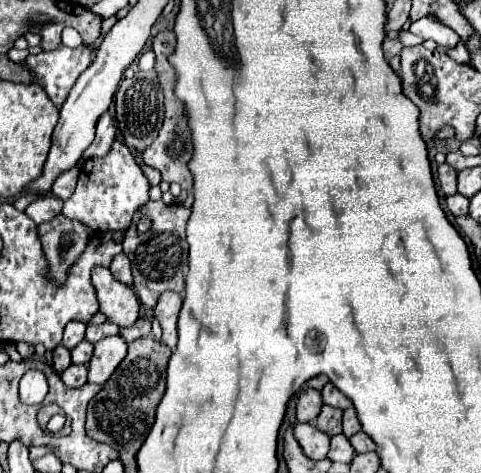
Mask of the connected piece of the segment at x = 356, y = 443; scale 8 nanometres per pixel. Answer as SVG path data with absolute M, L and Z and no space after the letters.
M358 432L350 438L350 444L354 446L354 450L360 454L360 452L370 452L370 450L376 450L374 442L364 434L364 432Z

